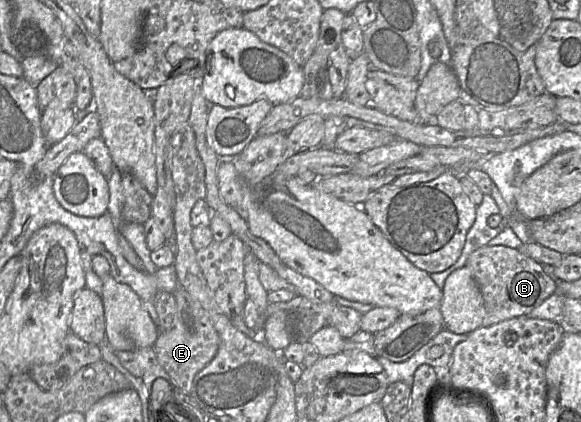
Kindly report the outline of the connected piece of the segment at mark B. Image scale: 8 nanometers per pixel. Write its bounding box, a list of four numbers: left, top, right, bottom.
[465,245,557,327]

